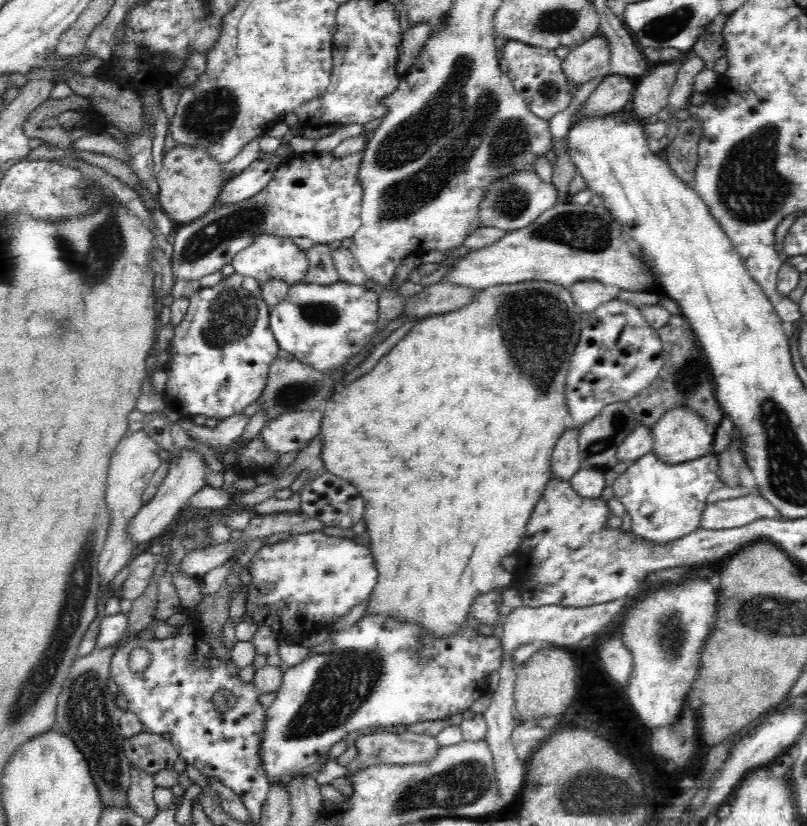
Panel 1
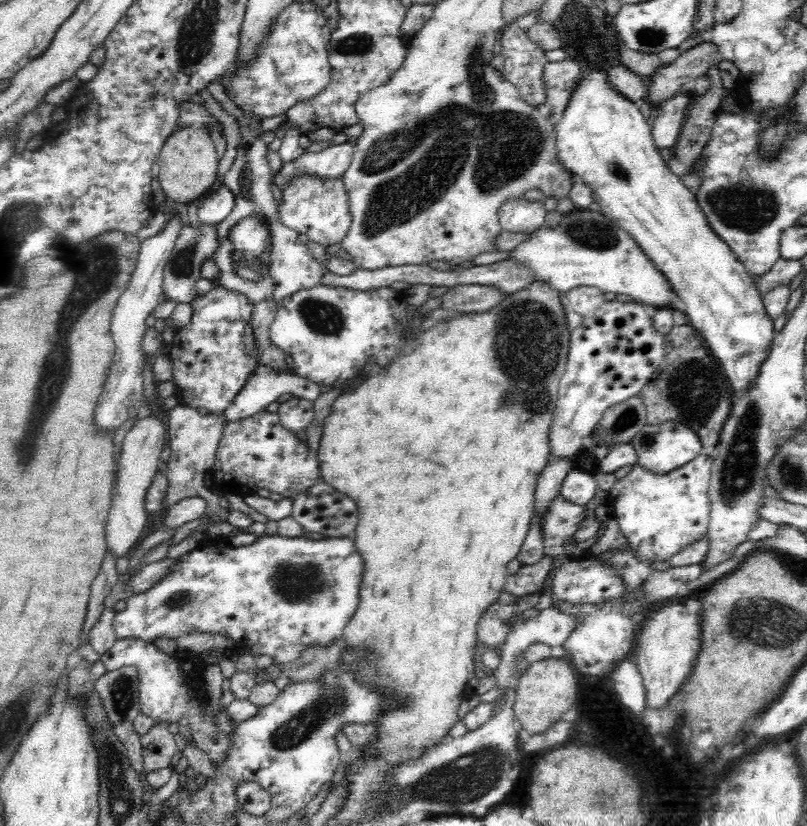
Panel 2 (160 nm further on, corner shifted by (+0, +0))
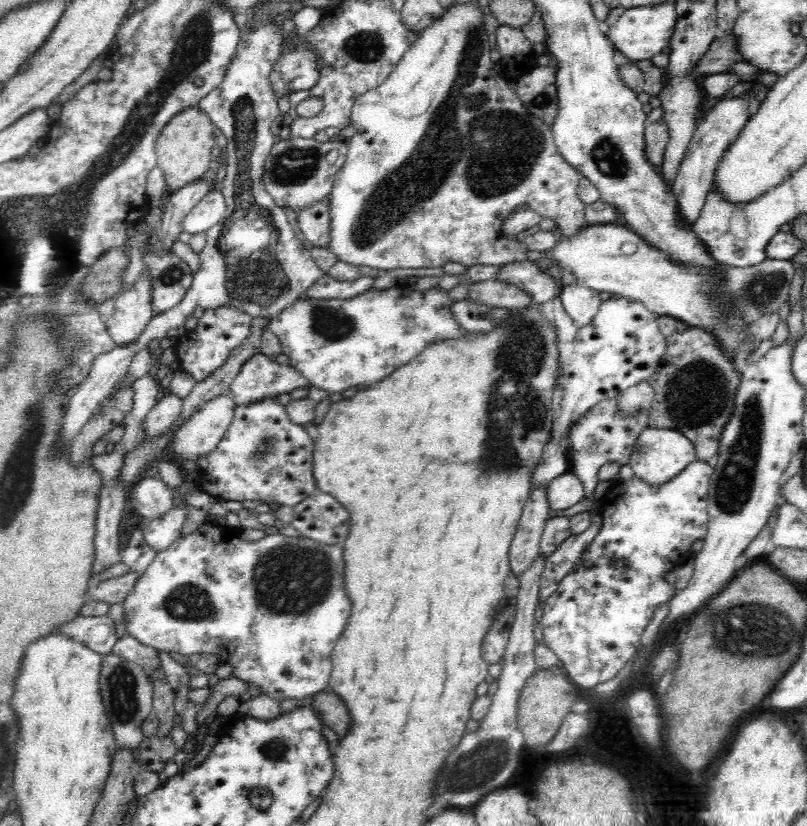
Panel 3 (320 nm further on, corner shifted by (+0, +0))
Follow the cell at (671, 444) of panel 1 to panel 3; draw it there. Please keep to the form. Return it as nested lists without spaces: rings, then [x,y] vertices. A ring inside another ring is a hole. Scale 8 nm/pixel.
[[[649,427],[640,434],[629,463],[636,478],[644,484],[658,488],[676,478],[675,476],[680,474],[687,464],[696,459],[694,446],[686,436],[674,430]]]

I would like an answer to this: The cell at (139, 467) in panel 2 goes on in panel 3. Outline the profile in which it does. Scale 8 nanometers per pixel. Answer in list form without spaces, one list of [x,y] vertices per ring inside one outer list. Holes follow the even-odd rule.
[[[170,392],[167,396],[163,396],[154,408],[150,410],[144,422],[144,435],[146,439],[152,439],[168,431],[181,412],[183,399]]]

